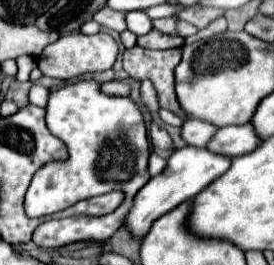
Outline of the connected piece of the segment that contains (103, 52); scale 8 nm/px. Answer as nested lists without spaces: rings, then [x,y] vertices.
[[[76,32],[76,34],[62,36],[56,42],[48,44],[38,58],[38,68],[44,76],[58,78],[58,80],[70,80],[70,78],[76,78],[88,72],[100,72],[100,70],[112,68],[112,64],[116,62],[116,56],[118,56],[118,44],[110,34],[98,32],[94,36],[84,36]]]

